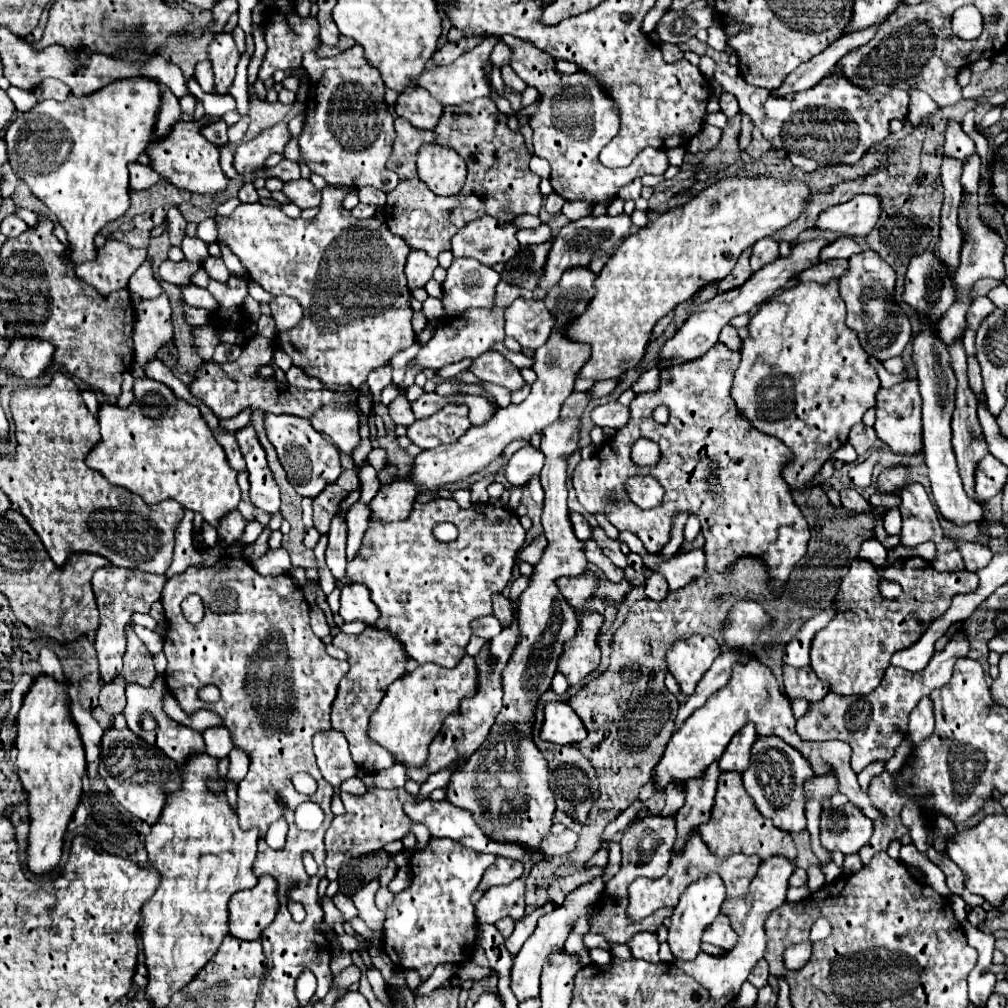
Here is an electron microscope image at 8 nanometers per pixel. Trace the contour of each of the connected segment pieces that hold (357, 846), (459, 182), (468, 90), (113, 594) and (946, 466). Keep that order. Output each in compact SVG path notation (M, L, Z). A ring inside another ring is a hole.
M372 788L364 796L352 796L348 792L342 792L340 798L346 806L346 814L336 816L326 832L326 852L328 852L326 878L330 882L338 878L338 870L348 860L372 854L384 848L384 844L392 840L400 840L404 834L410 832L410 824L412 824L412 820L402 812L402 806L404 802L414 802L414 796L410 796L404 788L396 788L396 790Z
M424 144L416 158L420 180L438 196L458 194L466 180L466 162L454 148Z
M490 38L490 40L482 40L474 50L462 54L456 62L448 64L448 66L440 66L434 70L424 72L418 80L418 84L422 88L426 88L436 100L440 100L444 106L456 106L456 104L464 104L464 102L472 102L476 98L482 96L490 96L490 86L484 78L484 64L490 58L490 52L494 48L494 44L498 42L498 38Z
M102 566L92 576L92 588L96 594L98 610L100 610L100 628L94 638L94 648L98 652L100 664L100 680L102 684L112 682L122 672L122 656L126 652L126 628L132 626L134 612L150 612L152 602L160 600L162 588L166 584L166 576L154 576L138 570L124 570L116 566Z
M924 326L920 336L914 338L914 364L920 380L920 394L924 400L922 406L922 424L924 424L924 456L928 466L928 478L932 484L932 494L938 506L938 512L944 520L952 522L954 526L966 526L978 522L982 518L982 508L974 504L964 488L954 464L954 450L950 448L950 416L954 410L954 372L950 368L950 358L946 352L946 344L934 336L934 332Z

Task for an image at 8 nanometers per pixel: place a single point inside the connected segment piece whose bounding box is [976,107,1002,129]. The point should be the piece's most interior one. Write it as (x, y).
(993, 116)

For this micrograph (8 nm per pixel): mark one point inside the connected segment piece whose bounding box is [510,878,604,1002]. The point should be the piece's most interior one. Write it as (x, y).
(553, 929)

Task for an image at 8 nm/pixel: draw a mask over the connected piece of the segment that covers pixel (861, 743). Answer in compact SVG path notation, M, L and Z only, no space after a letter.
M964 628L952 634L948 646L942 652L936 652L922 672L906 672L896 666L888 666L880 686L870 694L852 694L842 696L830 692L826 700L814 702L810 716L798 720L796 730L802 740L844 740L852 746L852 770L858 774L862 768L876 760L888 760L894 756L894 750L908 734L908 714L918 704L922 696L928 696L932 690L942 688L952 678L952 666L960 656L968 654L968 636Z

